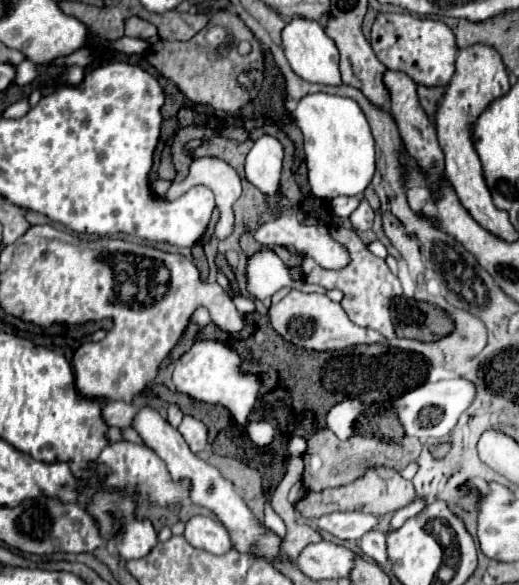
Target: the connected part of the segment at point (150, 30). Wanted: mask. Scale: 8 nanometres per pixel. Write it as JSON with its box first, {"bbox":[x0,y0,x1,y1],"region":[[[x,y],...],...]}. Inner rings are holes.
{"bbox":[125,16,157,38],"region":[[[133,16],[125,24],[125,36],[131,36],[131,38],[153,38],[153,36],[157,36],[157,28],[153,24],[149,24],[147,20],[141,20],[141,18]]]}

